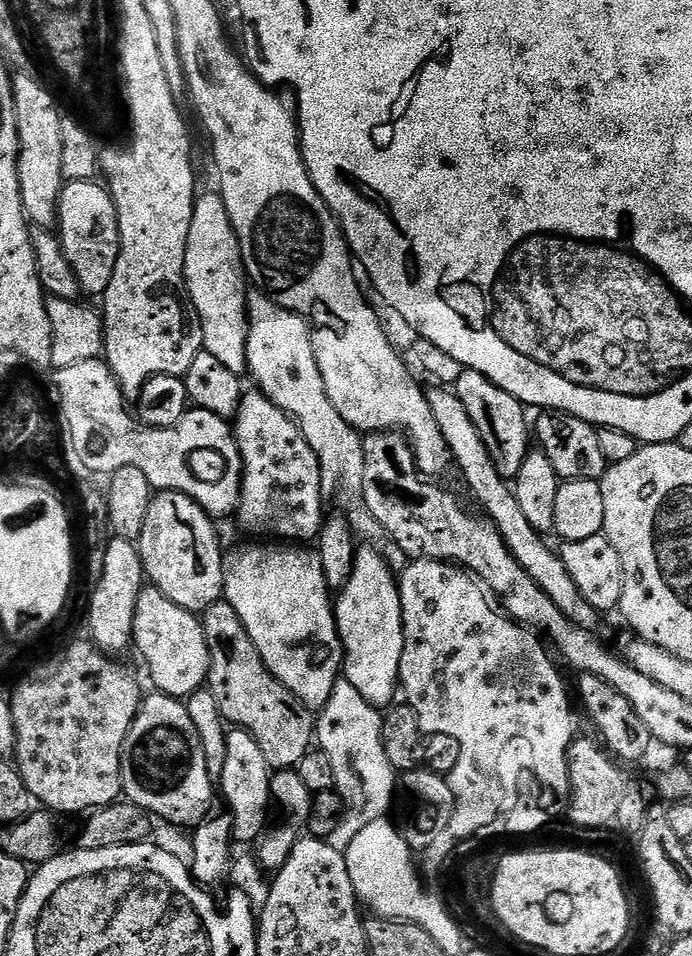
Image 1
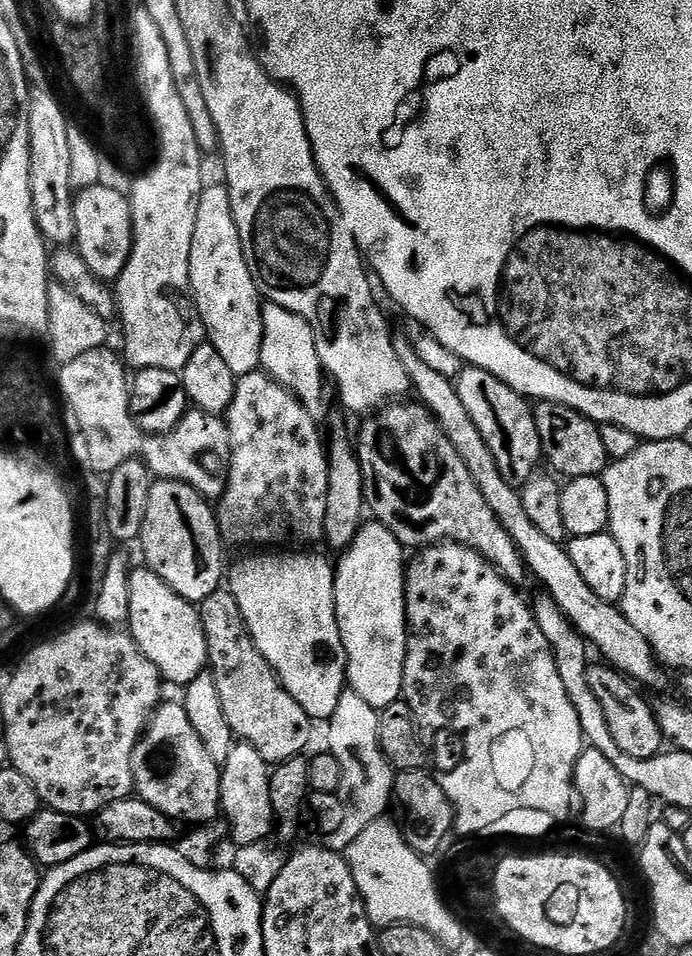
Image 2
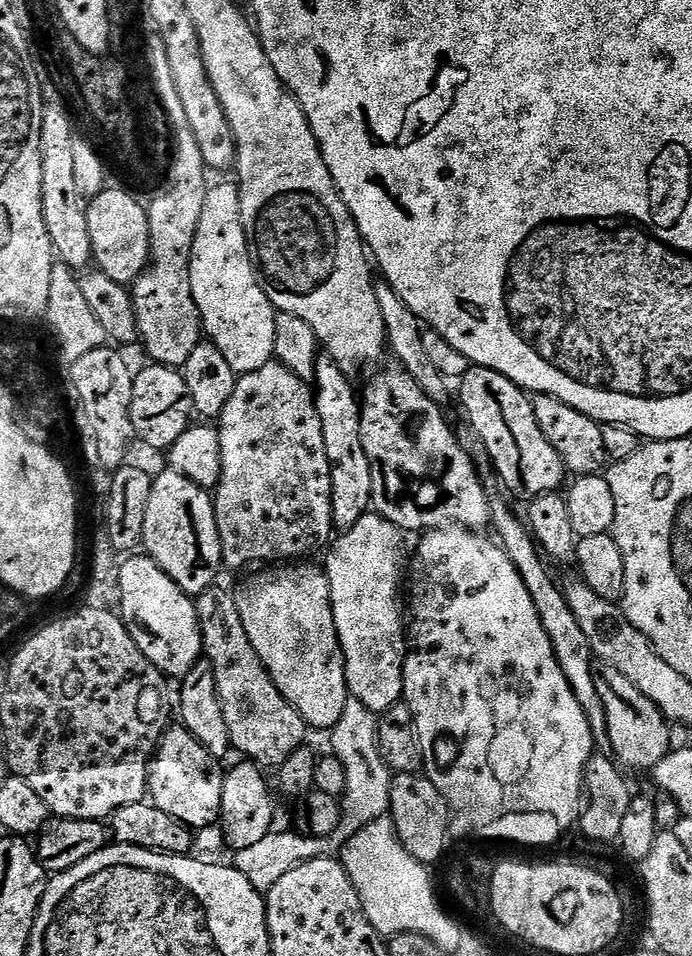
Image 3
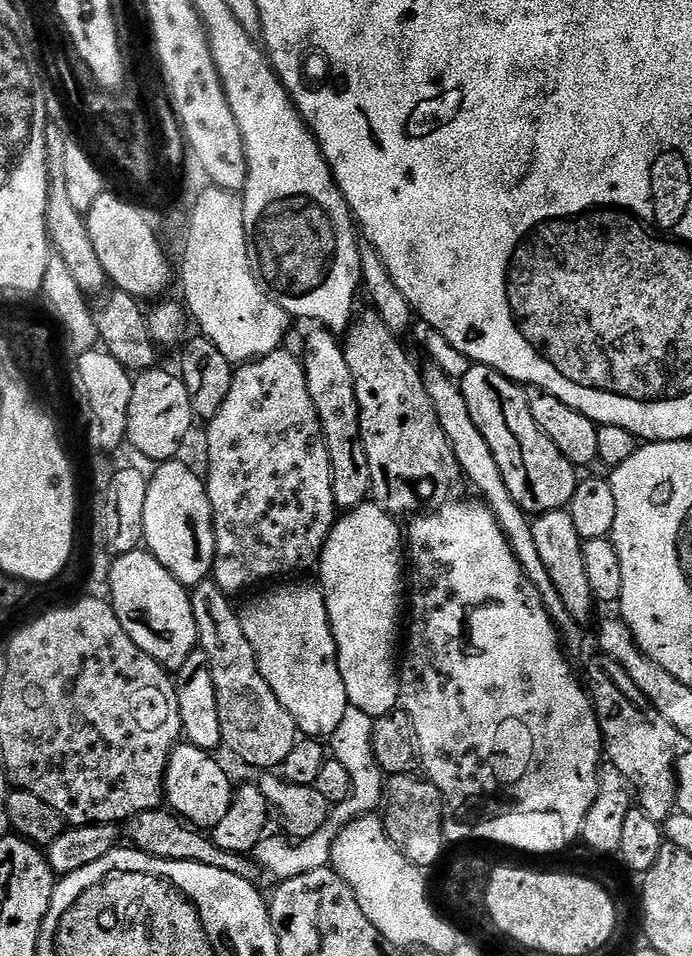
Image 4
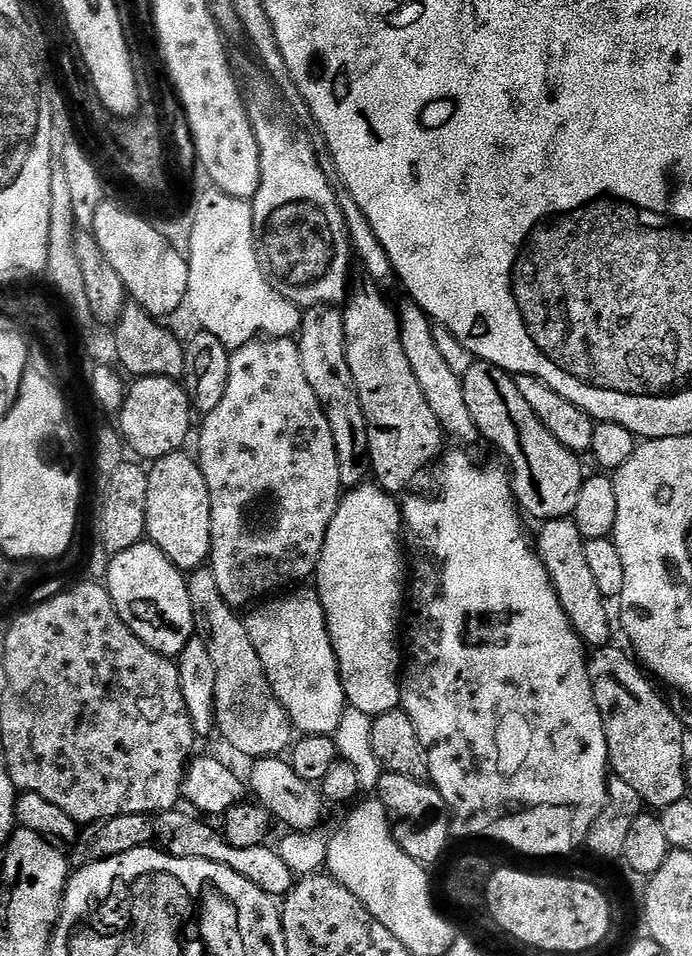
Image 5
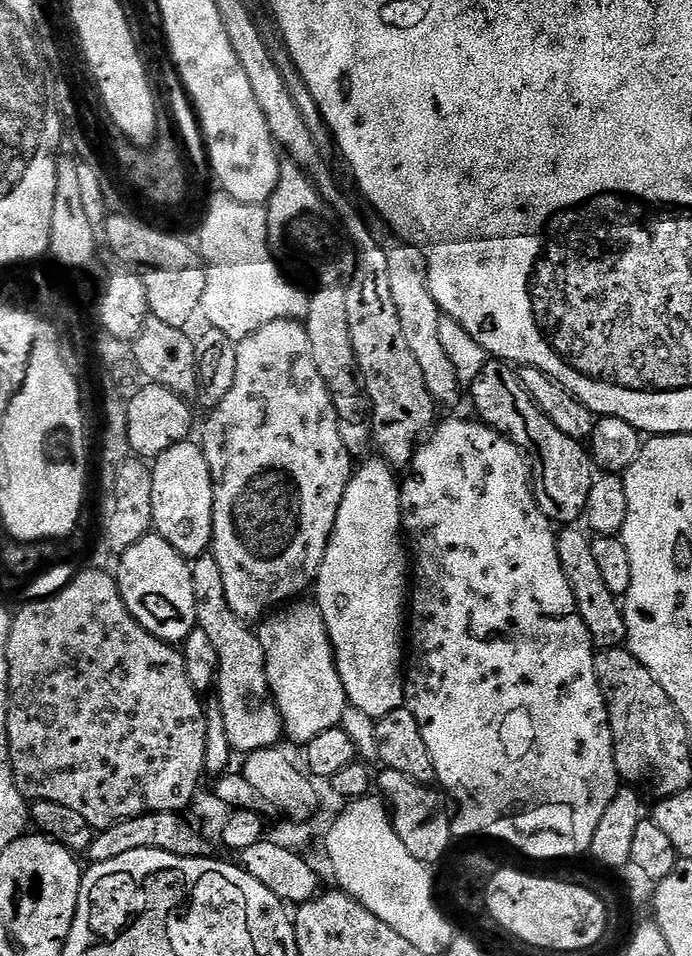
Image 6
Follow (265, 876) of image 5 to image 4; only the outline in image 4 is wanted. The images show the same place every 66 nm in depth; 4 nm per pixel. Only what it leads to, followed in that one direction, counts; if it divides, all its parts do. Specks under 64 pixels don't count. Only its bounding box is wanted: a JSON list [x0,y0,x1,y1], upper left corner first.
[130,807,254,880]

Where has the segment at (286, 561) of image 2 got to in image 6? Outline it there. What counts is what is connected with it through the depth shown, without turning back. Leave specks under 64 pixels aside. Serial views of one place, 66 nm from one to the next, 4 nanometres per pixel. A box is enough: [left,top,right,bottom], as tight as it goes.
[258,602,349,746]

